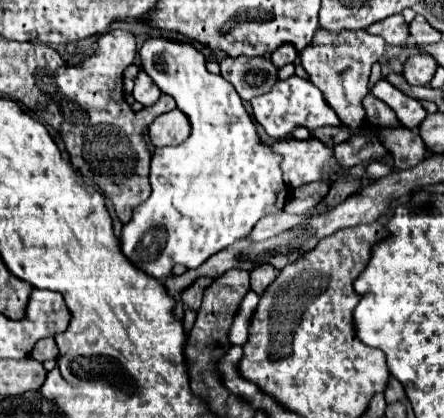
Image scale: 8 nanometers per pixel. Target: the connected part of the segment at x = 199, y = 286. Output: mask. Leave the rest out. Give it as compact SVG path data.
M201 277L201 279L199 279L199 281L195 281L191 287L187 287L187 289L181 293L183 303L187 303L187 305L189 305L189 309L197 311L197 309L201 307L203 291L207 289L207 285L209 285L211 281L213 281L213 279L209 279L209 277Z

